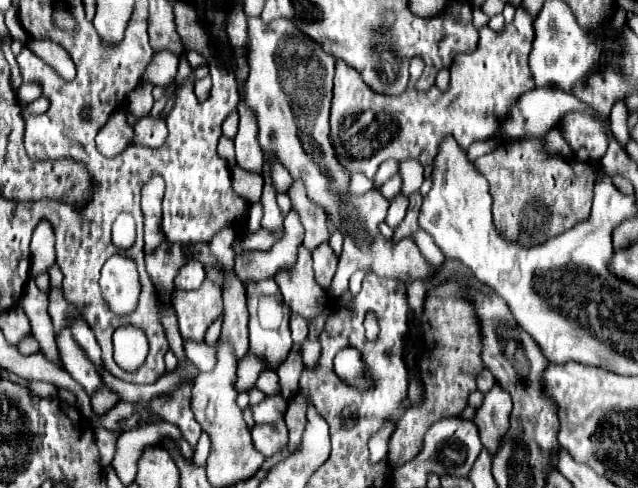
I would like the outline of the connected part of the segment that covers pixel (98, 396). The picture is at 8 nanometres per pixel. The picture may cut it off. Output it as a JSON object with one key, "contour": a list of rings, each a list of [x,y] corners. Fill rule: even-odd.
{"contour":[[[104,384],[104,388],[100,388],[100,392],[92,394],[92,410],[96,414],[102,414],[102,412],[110,410],[118,400],[120,400],[120,394]]]}

